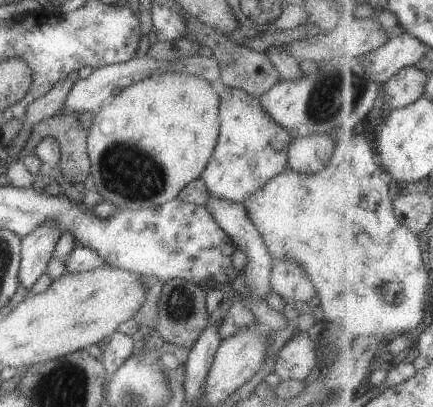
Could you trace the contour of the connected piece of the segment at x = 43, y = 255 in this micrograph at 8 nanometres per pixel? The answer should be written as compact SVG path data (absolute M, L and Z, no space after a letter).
M53 221L41 223L35 231L22 238L22 261L18 272L18 283L33 294L31 287L43 274L47 274L47 263L54 257L55 247L62 236L61 229Z

